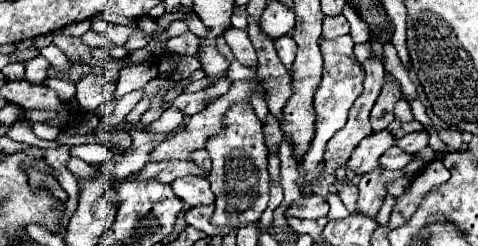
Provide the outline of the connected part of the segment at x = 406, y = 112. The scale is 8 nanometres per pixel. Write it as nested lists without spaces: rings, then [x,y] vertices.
[[[404,98],[396,102],[394,114],[396,114],[396,120],[400,120],[400,122],[410,122],[410,120],[414,120],[414,114],[412,114],[412,108],[410,108],[410,102],[406,102]]]

